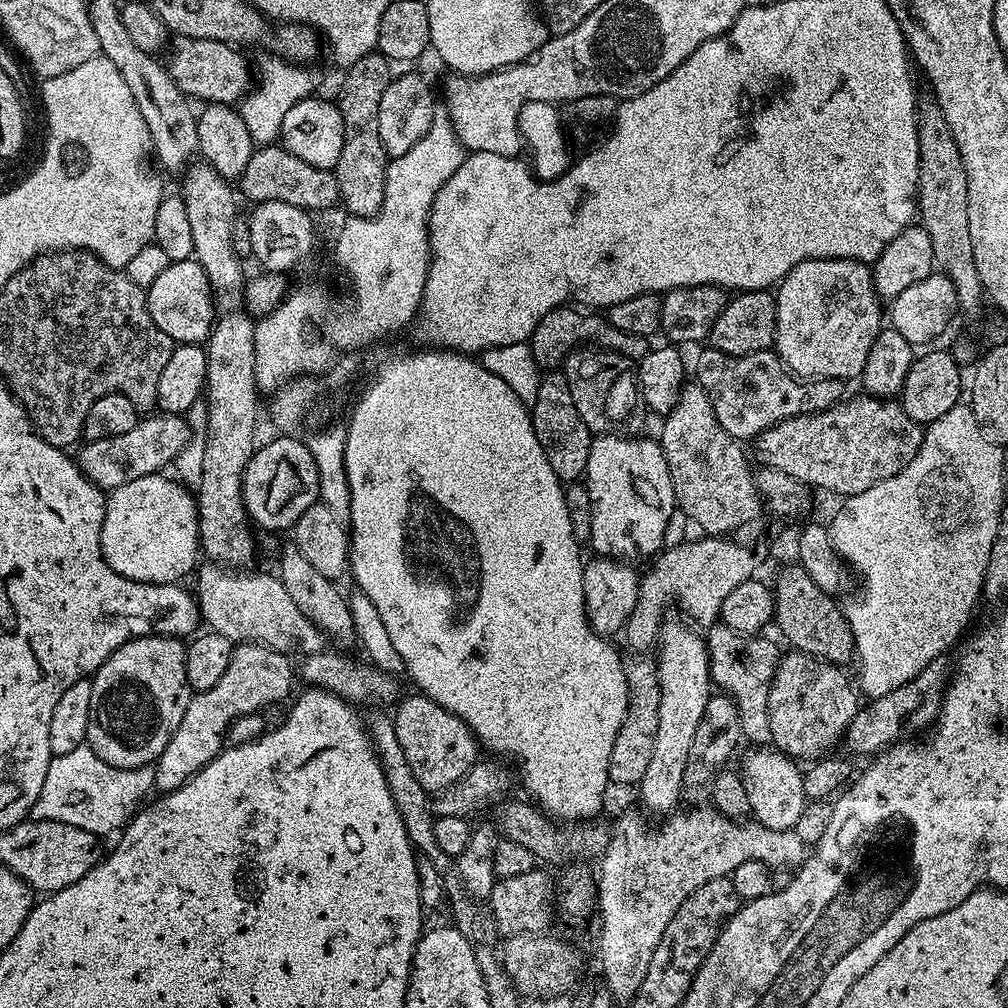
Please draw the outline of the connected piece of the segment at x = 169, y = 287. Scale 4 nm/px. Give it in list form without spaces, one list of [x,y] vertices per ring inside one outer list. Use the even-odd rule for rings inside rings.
[[[193,258],[171,261],[166,270],[146,288],[146,295],[150,318],[154,318],[154,326],[158,326],[162,334],[166,334],[177,345],[203,345],[207,341],[214,323],[214,311],[212,312],[214,289],[197,260]]]

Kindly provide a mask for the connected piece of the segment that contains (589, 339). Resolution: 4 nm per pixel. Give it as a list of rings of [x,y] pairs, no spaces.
[[[572,306],[550,310],[550,314],[546,314],[546,318],[542,318],[542,322],[538,322],[538,326],[534,326],[532,331],[530,347],[534,362],[541,370],[555,369],[577,346],[591,346],[606,352],[617,352],[619,356],[633,362],[639,362],[650,351],[649,341],[645,337],[626,334],[608,323],[603,315],[592,310],[577,310]]]

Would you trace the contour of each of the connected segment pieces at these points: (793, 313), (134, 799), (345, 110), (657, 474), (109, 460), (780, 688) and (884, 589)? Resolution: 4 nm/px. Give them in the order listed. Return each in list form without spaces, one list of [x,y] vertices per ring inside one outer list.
[[[807,260],[806,262],[798,262],[798,266],[794,266],[785,274],[779,282],[774,292],[776,298],[776,341],[774,343],[774,351],[780,357],[780,361],[784,363],[784,367],[792,373],[793,376],[804,382],[813,380],[843,380],[845,382],[854,381],[860,377],[862,370],[866,366],[866,354],[870,354],[870,346],[874,346],[874,338],[878,338],[882,327],[880,321],[880,307],[882,301],[876,295],[876,287],[872,281],[871,267],[863,260]]]
[[[87,746],[70,750],[70,754],[53,756],[46,770],[46,782],[42,782],[42,791],[30,816],[33,820],[66,822],[66,826],[78,826],[78,830],[105,838],[111,832],[119,833],[140,811],[149,799],[148,791],[153,791],[155,782],[155,767],[119,768],[110,766],[110,762],[102,762],[102,758],[98,758],[98,754]]]
[[[378,50],[358,58],[358,62],[347,65],[344,81],[340,84],[338,107],[342,114],[344,141],[342,154],[335,166],[336,181],[340,191],[339,203],[344,204],[348,216],[370,218],[382,210],[384,201],[384,171],[388,168],[390,157],[384,153],[382,138],[378,134],[378,102],[386,91],[394,72],[390,61]]]
[[[620,434],[597,435],[590,446],[590,458],[586,462],[582,477],[582,483],[590,494],[588,540],[597,557],[637,562],[643,556],[655,557],[665,543],[664,531],[667,530],[668,523],[672,520],[672,512],[677,507],[674,486],[671,485],[666,456],[655,439],[635,440],[632,436],[616,435]]]
[[[148,414],[137,419],[134,430],[126,434],[118,434],[118,438],[98,438],[89,440],[83,446],[78,463],[80,471],[90,482],[94,482],[102,490],[111,490],[118,486],[126,486],[126,482],[134,482],[134,478],[154,476],[165,471],[164,467],[171,465],[181,450],[188,445],[190,429],[184,416],[169,416],[167,414]]]
[[[804,652],[789,653],[779,657],[772,685],[768,687],[771,743],[786,756],[816,758],[843,741],[858,707],[858,692],[853,681],[844,677],[843,667]]]
[[[961,402],[946,410],[942,418],[924,428],[922,446],[918,454],[914,454],[912,461],[902,469],[894,478],[886,478],[886,482],[878,482],[870,486],[870,490],[862,490],[862,494],[854,494],[843,501],[844,504],[836,512],[836,517],[830,523],[830,548],[840,557],[841,561],[853,573],[860,575],[860,593],[847,605],[843,605],[844,617],[854,638],[854,665],[856,664],[856,676],[854,684],[865,697],[875,698],[882,694],[890,694],[898,686],[902,686],[907,680],[913,680],[923,668],[934,659],[943,657],[944,651],[961,639],[960,631],[968,624],[972,611],[976,608],[976,599],[981,599],[984,591],[984,575],[986,566],[990,562],[990,550],[994,546],[994,538],[998,534],[1000,525],[1000,511],[1006,503],[1004,496],[1004,452],[999,444],[991,444],[982,434],[978,422],[974,418],[971,407]]]

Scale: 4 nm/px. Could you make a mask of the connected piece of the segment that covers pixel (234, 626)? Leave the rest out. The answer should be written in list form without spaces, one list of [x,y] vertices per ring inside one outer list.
[[[212,562],[205,565],[204,569],[201,567],[195,573],[194,599],[200,607],[201,621],[211,631],[222,634],[233,645],[261,644],[289,658],[303,658],[325,651],[326,636],[294,606],[279,575],[272,573],[271,576],[268,572],[253,570],[229,570]]]

